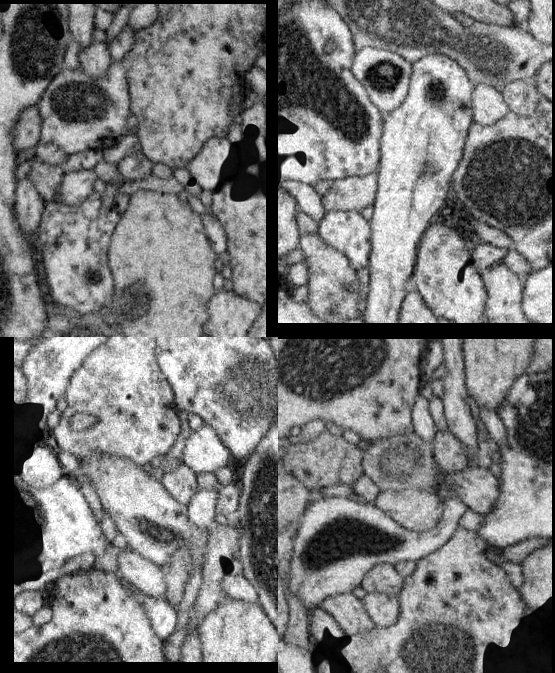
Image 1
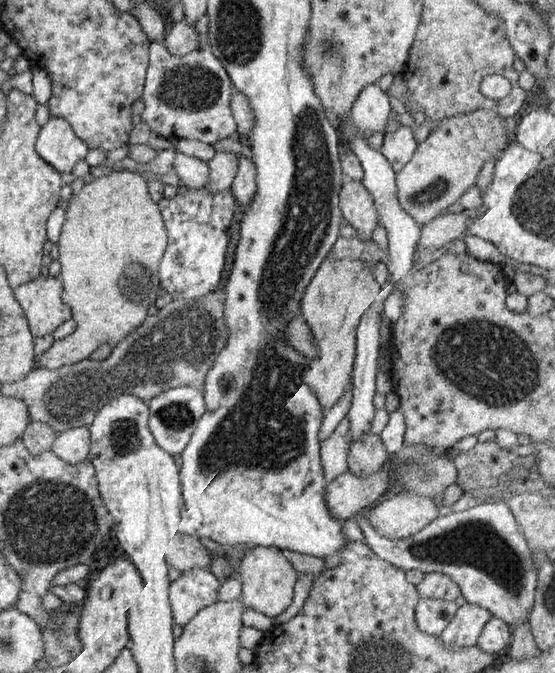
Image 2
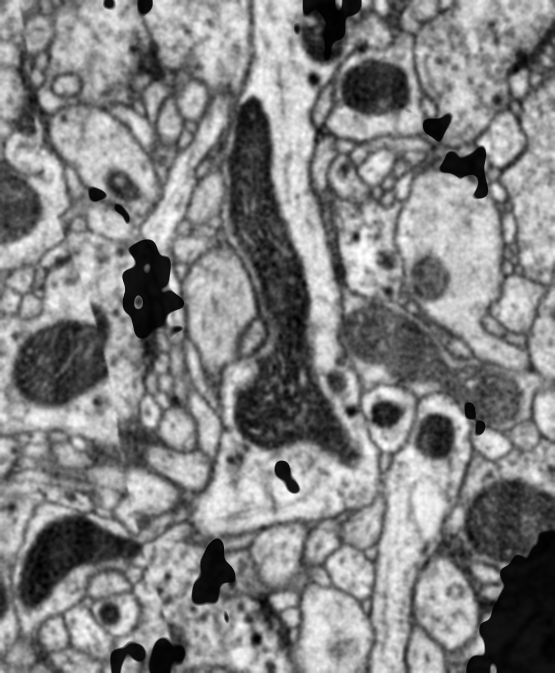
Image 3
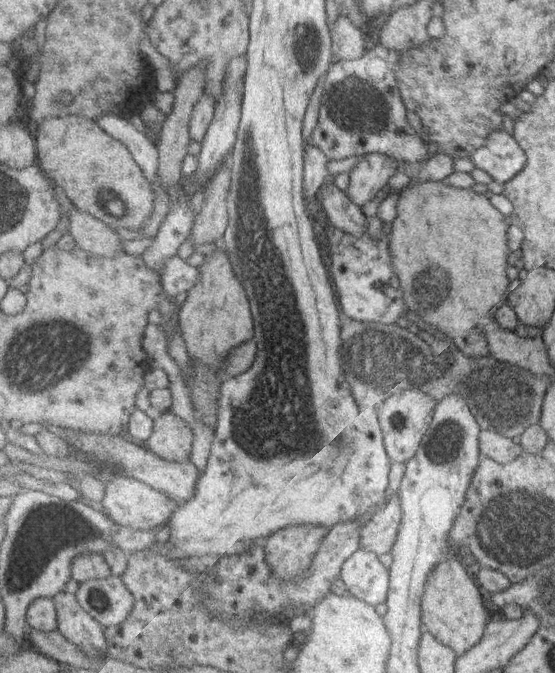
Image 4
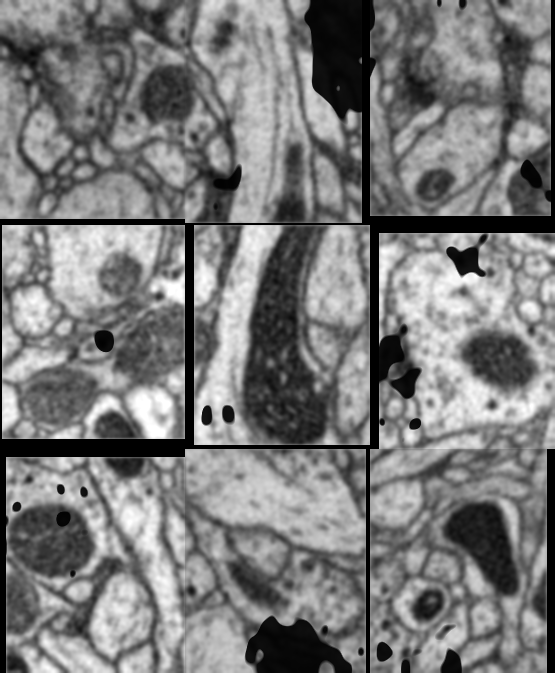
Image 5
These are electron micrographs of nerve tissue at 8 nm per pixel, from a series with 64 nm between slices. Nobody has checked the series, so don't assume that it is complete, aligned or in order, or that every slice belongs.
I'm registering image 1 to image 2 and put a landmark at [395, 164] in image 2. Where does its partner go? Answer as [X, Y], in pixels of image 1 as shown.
[183, 499]

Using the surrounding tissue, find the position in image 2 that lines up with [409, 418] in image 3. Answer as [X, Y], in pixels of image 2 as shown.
[152, 419]

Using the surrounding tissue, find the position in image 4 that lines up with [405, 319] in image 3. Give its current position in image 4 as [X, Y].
[402, 339]

